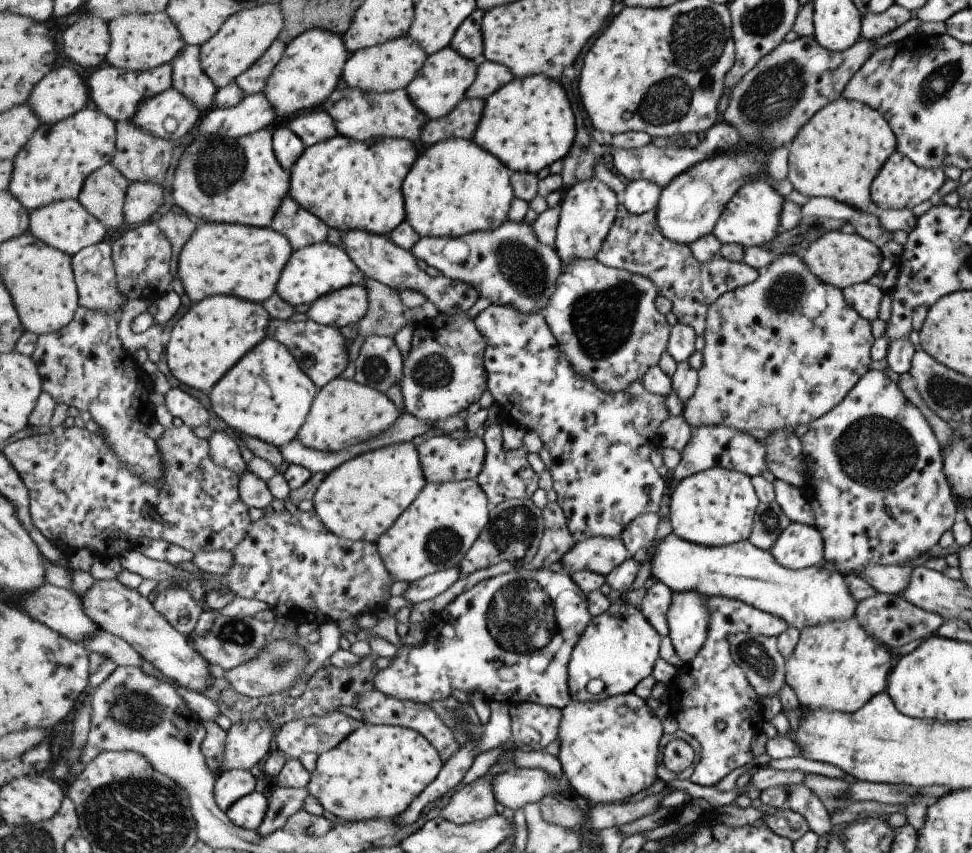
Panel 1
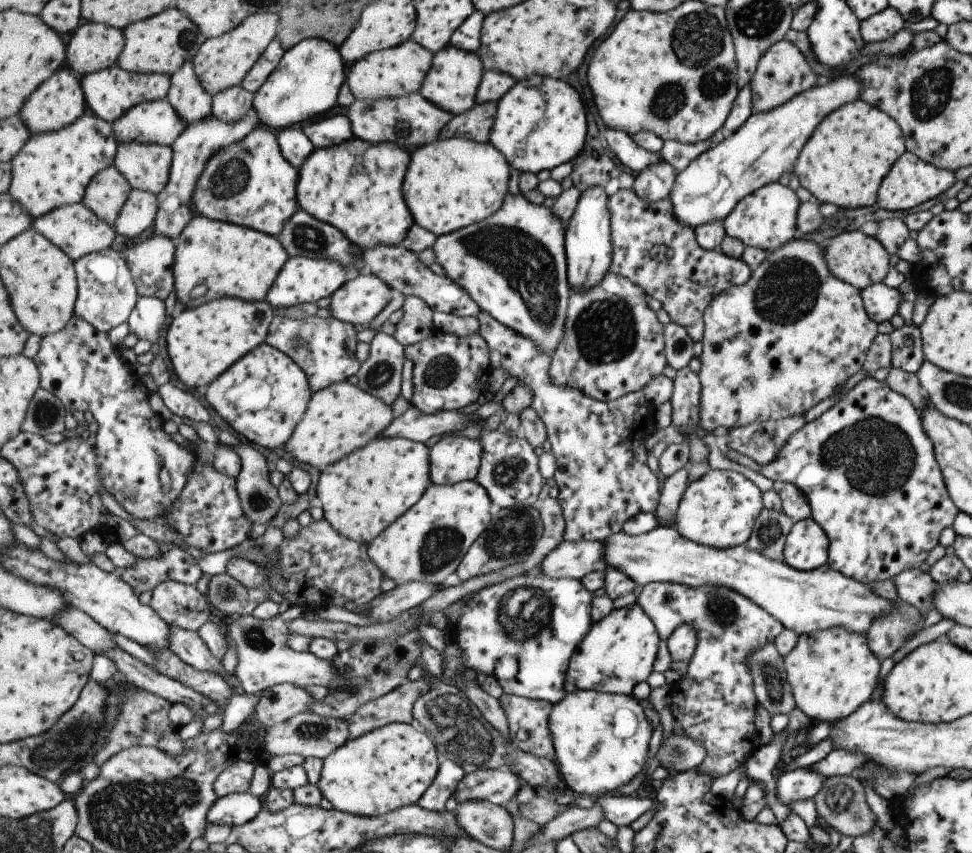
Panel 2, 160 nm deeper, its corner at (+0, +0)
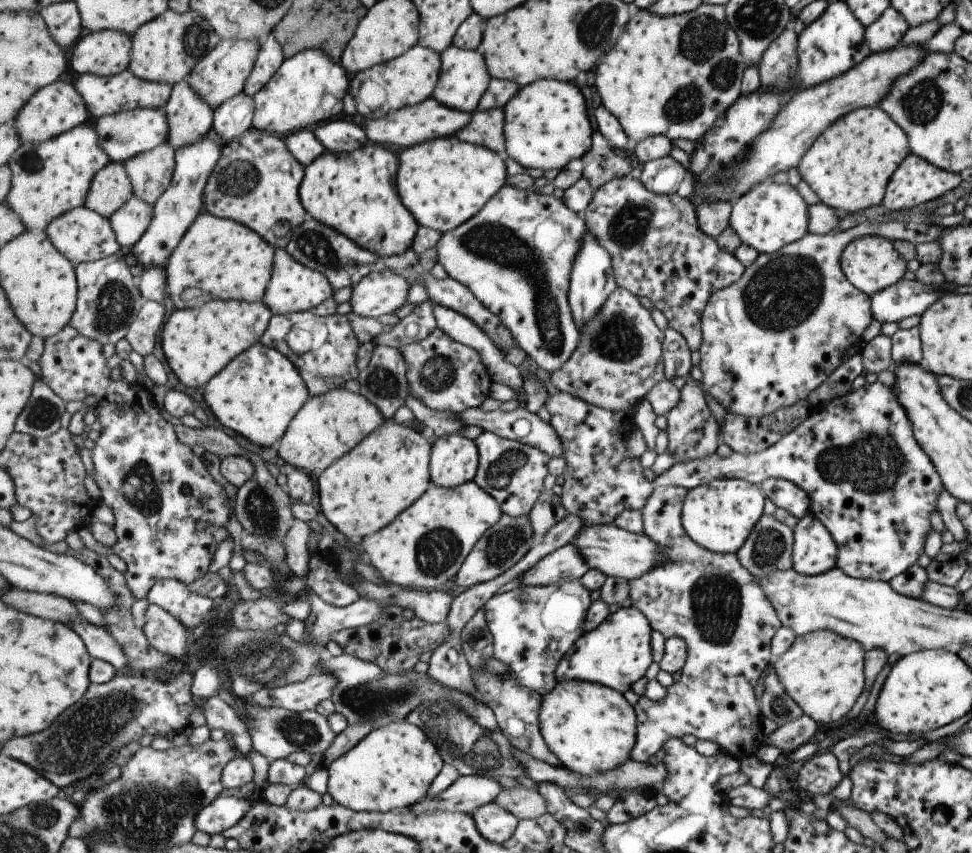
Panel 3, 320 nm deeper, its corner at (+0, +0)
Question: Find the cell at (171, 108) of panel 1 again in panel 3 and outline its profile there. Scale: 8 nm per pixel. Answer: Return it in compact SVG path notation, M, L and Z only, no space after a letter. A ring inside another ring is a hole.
M135 109L101 117L92 121L99 136L101 144L110 156L111 161L124 163L130 158L143 154L144 152L157 148L160 144L167 142L169 132L168 116L164 109Z

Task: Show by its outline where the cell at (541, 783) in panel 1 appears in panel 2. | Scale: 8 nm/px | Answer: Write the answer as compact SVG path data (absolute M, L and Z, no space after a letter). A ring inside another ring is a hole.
M508 766L500 769L478 769L461 780L454 797L458 804L487 801L507 806L515 799L521 780Z

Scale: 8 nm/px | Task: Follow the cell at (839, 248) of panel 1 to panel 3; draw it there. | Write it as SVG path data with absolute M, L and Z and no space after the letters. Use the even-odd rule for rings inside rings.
M867 235L853 239L840 254L840 267L845 278L868 297L895 284L905 274L906 260L898 255L889 239Z

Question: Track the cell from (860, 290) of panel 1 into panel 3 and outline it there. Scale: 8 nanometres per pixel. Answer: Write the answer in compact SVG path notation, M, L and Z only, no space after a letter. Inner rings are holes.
M901 279L891 286L872 294L870 313L872 318L880 323L899 322L909 316L921 316L923 311L954 286L944 281L939 288L917 281L916 279Z

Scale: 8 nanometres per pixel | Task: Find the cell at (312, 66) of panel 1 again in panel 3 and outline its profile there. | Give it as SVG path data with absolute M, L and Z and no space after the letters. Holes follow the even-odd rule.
M319 49L300 52L286 59L272 80L254 96L256 111L253 127L286 138L319 122L337 119L343 114L343 98L350 93L346 68Z

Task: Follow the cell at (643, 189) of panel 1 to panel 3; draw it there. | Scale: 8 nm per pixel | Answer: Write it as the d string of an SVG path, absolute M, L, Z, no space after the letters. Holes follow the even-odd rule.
M670 155L649 161L643 167L641 180L655 194L675 194L687 178L687 169Z

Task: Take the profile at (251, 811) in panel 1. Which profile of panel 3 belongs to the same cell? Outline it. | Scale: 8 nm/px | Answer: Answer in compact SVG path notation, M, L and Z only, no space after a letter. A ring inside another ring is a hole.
M217 797L197 814L197 828L209 836L224 833L244 818L253 802L247 798Z

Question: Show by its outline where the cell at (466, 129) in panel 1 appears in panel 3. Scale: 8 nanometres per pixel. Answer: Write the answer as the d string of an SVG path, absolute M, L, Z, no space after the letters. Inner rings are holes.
M503 109L475 111L473 120L455 136L462 141L489 147L501 155L506 155L505 125Z

